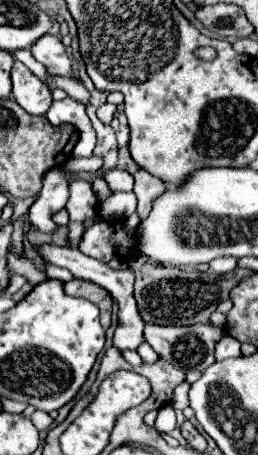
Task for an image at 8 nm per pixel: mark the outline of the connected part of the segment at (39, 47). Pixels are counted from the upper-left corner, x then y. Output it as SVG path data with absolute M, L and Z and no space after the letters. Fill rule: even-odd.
M42 35L32 47L32 55L40 61L52 75L66 75L70 77L70 59L66 55L64 45L54 35Z

